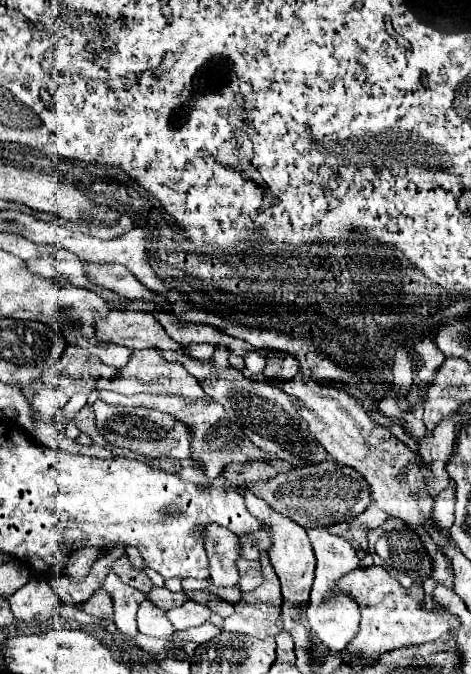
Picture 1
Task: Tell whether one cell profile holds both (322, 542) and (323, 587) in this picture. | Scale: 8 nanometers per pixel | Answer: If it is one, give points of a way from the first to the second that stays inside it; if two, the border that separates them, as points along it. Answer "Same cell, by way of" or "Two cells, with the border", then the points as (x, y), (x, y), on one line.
Same cell, by way of (321, 565)

